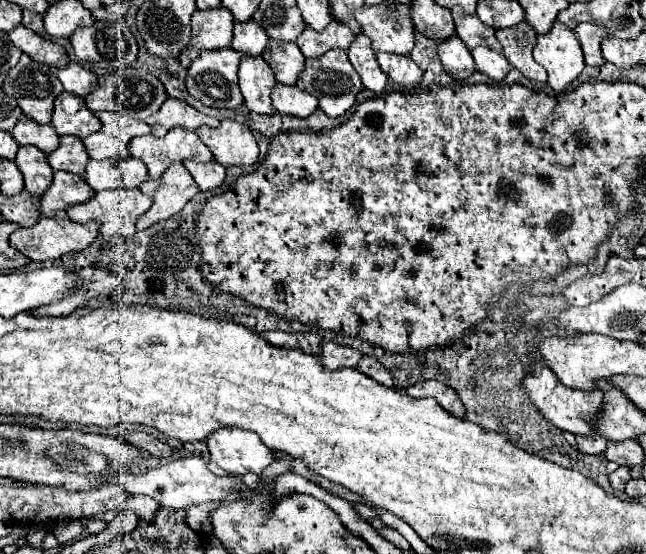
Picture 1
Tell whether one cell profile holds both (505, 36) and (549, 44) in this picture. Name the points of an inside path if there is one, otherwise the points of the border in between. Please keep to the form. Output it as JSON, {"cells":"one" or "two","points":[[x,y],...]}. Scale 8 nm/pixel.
{"cells":"two","points":[[538,35],[532,55],[535,62],[547,71],[548,80],[546,83]]}

